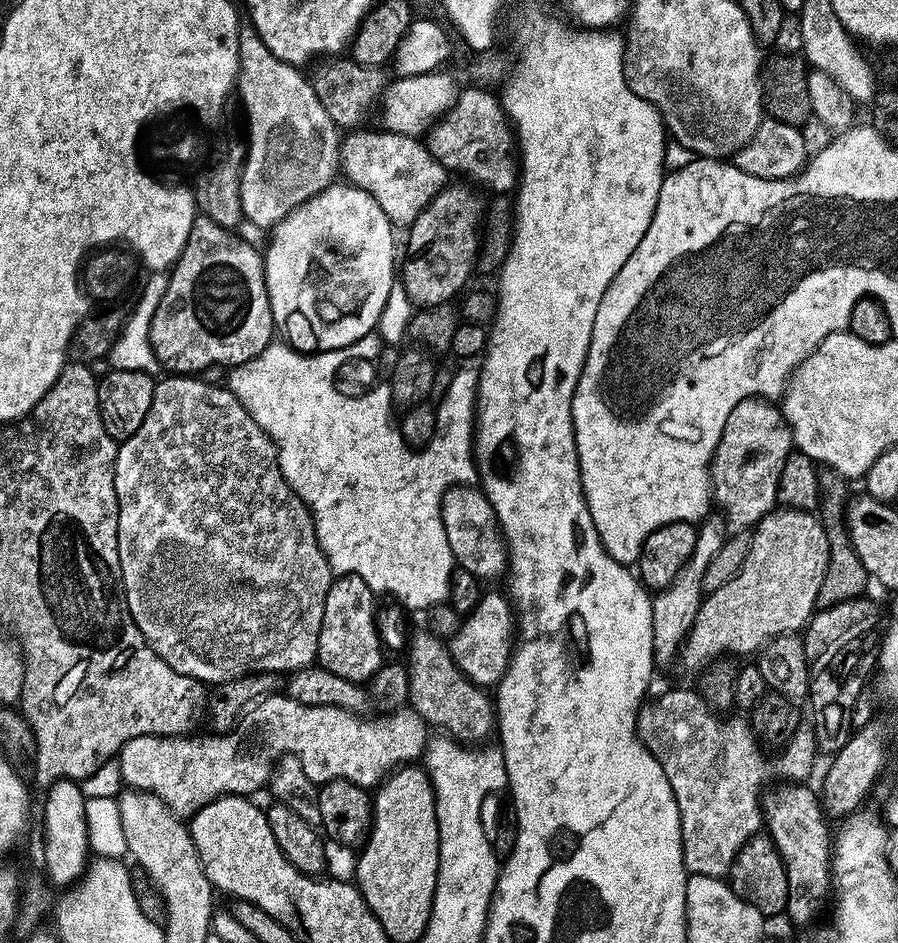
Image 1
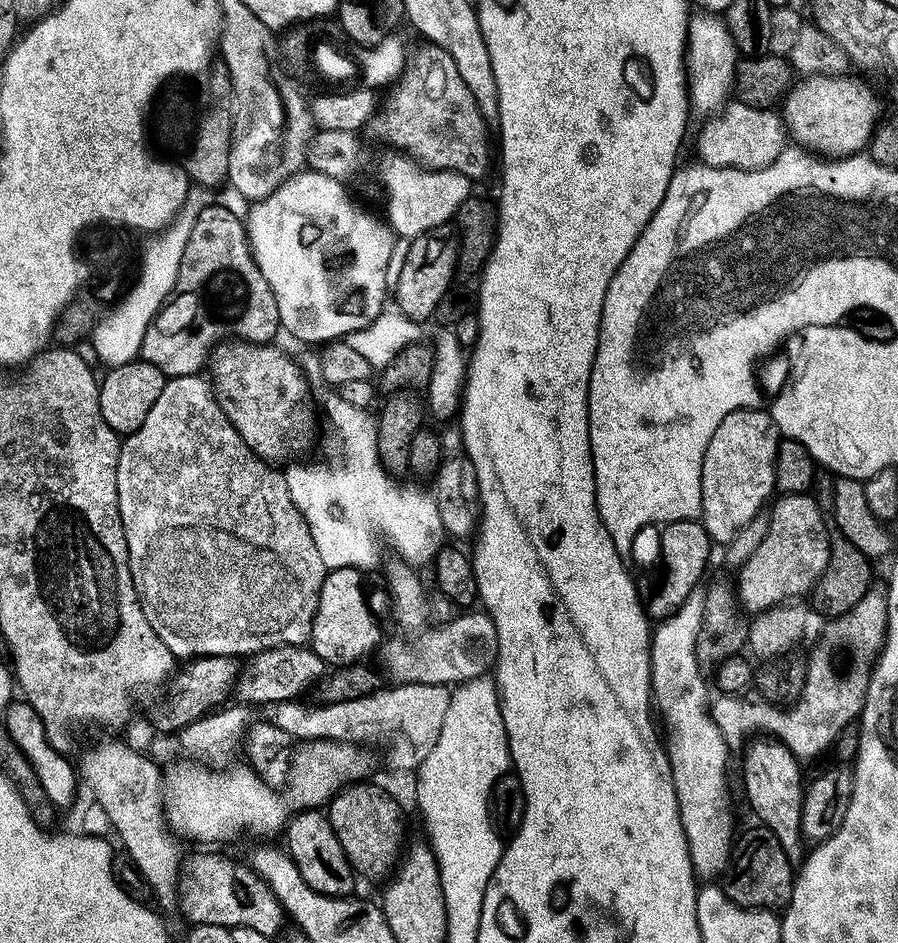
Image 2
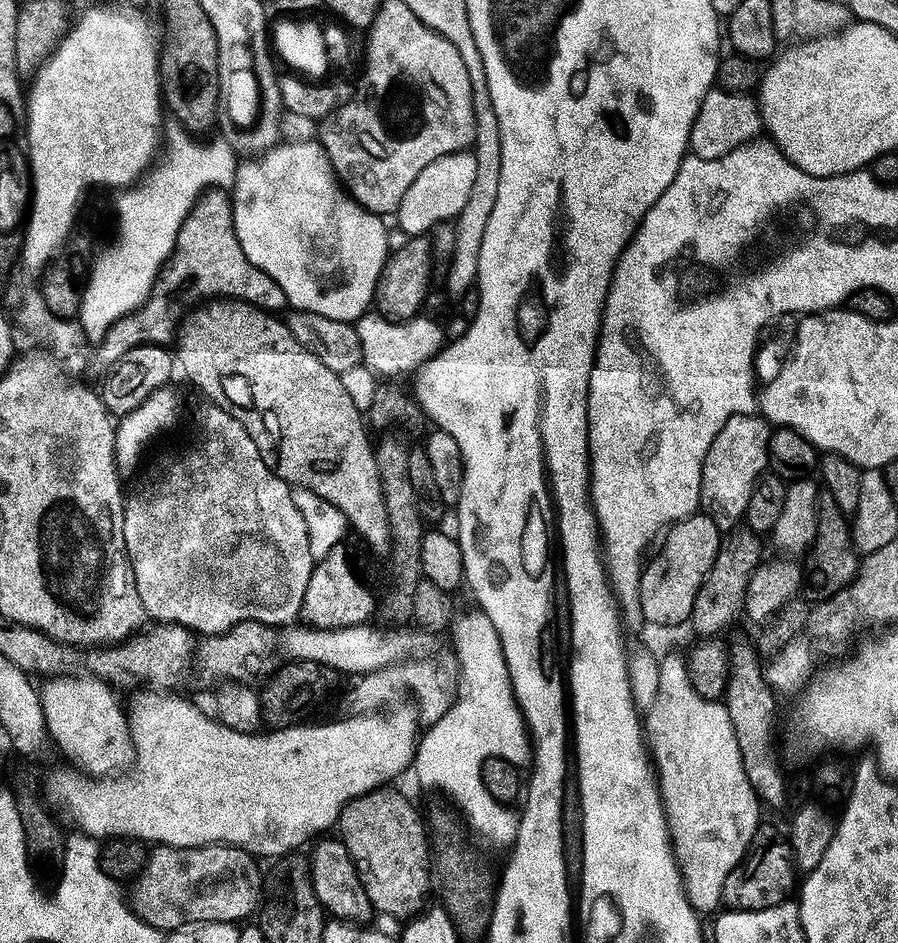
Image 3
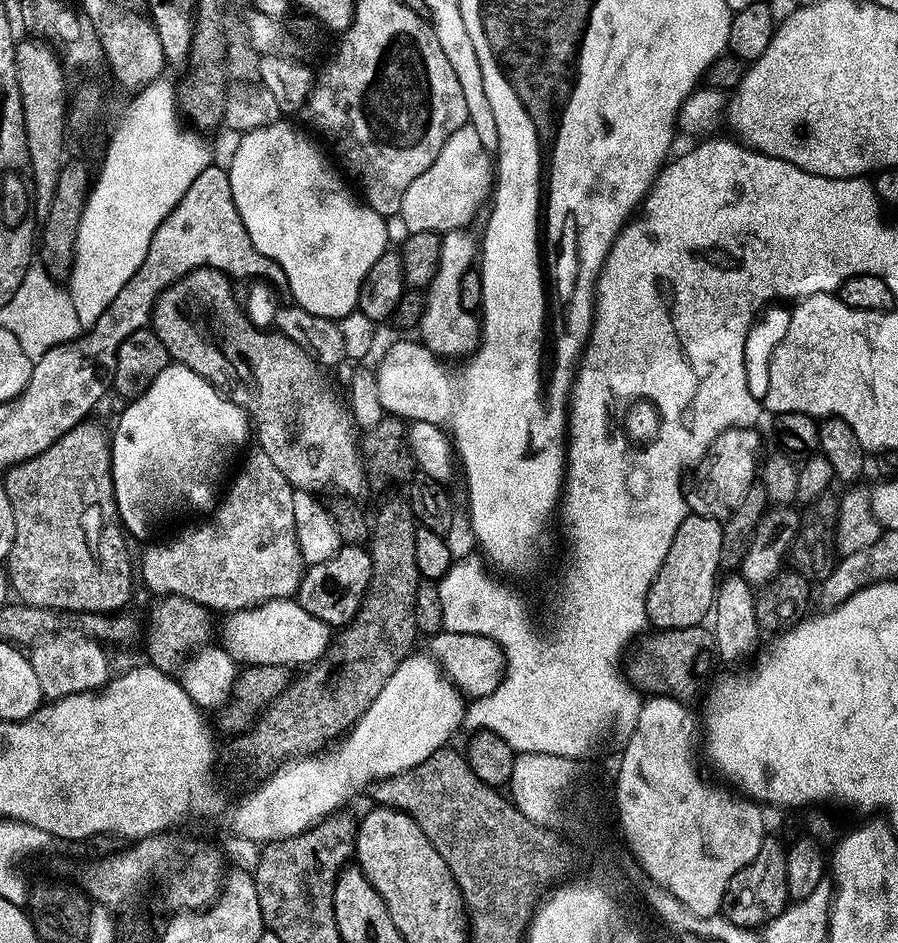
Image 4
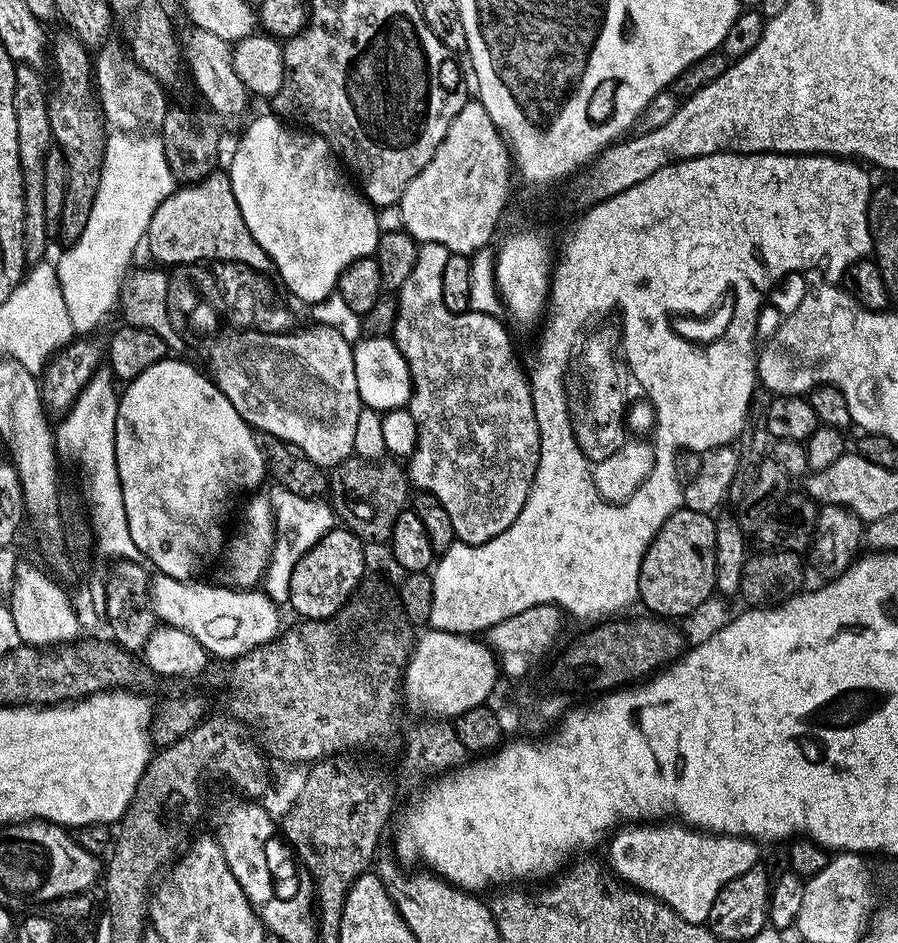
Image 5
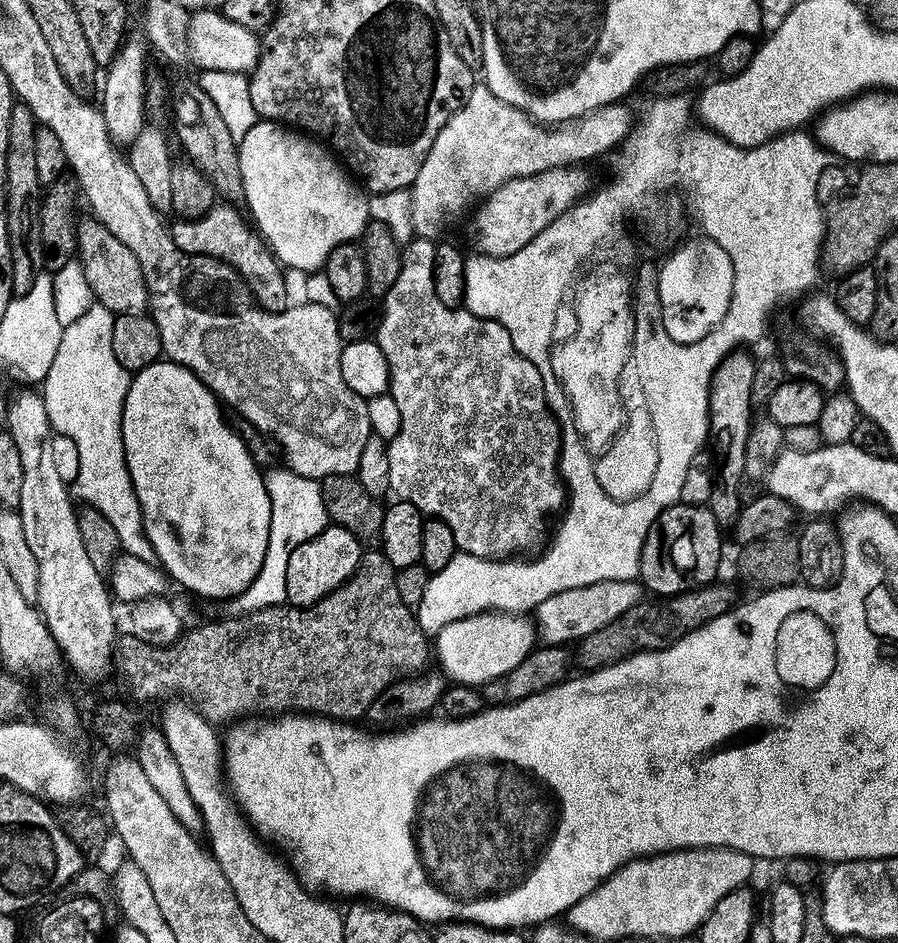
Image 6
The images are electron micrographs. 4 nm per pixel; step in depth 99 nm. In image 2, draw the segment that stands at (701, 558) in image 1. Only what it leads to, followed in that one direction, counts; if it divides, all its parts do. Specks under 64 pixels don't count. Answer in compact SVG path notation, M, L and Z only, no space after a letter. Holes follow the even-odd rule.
M697 586L675 613L661 619L650 636L652 699L668 723L666 747L680 803L682 830L688 839L692 869L697 877L725 871L734 852L732 812L728 809L728 743L712 721L709 686L698 670L695 639L703 626L705 589Z

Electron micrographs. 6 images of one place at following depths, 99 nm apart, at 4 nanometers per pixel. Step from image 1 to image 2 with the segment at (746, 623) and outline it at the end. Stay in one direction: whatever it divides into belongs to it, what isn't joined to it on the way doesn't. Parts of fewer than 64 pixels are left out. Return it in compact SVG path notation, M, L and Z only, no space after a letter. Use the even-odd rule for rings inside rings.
M808 492L780 494L771 501L771 508L772 512L767 513L766 538L762 538L758 550L739 568L740 581L734 584L739 607L748 614L807 597L826 570L832 553L833 541L828 540L830 524L815 495Z

